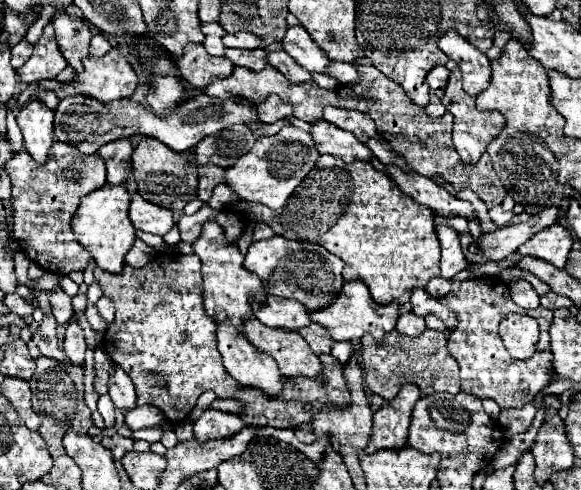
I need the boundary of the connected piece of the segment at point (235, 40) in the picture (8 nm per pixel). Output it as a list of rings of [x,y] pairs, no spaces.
[[[252,32],[224,34],[222,42],[224,42],[226,48],[242,48],[242,50],[254,50],[254,48],[260,48],[260,38],[254,36]]]

